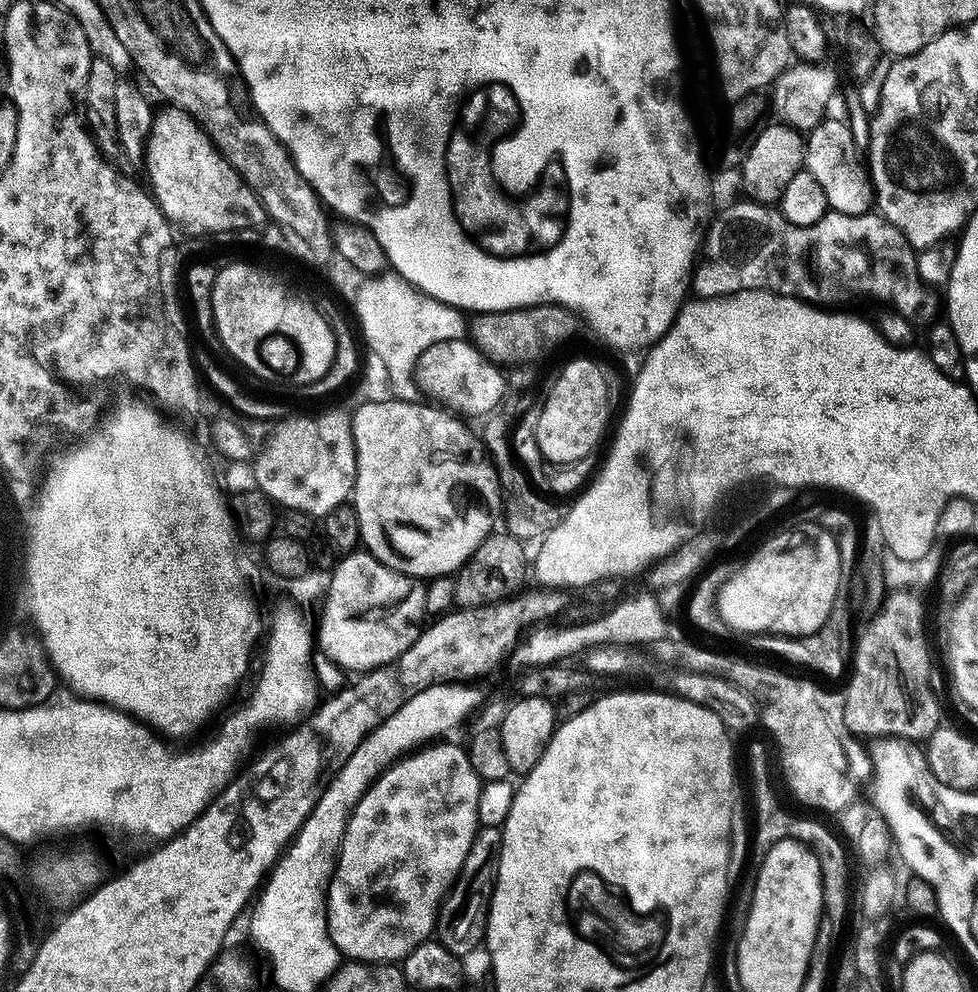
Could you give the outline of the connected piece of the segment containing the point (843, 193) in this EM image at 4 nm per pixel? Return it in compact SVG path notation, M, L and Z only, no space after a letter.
M825 118L807 133L804 145L804 168L810 174L814 174L818 186L822 186L831 211L861 216L863 212L873 207L874 193L865 161L861 153L856 150L852 132L843 119L840 121Z

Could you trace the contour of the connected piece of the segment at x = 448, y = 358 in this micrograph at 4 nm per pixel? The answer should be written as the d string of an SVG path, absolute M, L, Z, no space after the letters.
M468 338L434 342L434 346L418 358L416 383L426 396L434 396L439 405L458 414L462 411L479 418L495 412L506 395L505 373Z

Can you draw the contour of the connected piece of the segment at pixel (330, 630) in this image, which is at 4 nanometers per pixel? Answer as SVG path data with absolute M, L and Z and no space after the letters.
M367 550L359 551L349 551L335 563L330 574L328 594L322 602L320 626L316 628L319 651L321 648L328 659L346 670L356 671L356 674L395 663L419 637L422 631L420 620L426 614L425 585L417 577L390 570Z

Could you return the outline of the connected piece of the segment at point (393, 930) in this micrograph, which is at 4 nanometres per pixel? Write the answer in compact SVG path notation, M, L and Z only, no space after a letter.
M432 742L411 754L405 755L395 763L389 765L375 780L369 784L368 789L362 794L356 808L348 817L348 825L344 836L338 845L338 855L334 860L331 877L326 885L326 911L328 913L328 936L332 945L338 949L341 957L348 960L363 960L369 964L381 962L400 962L414 950L414 946L423 944L433 935L436 927L436 915L440 913L440 903L444 901L452 884L462 870L462 862L466 862L466 854L470 854L470 846L474 842L476 833L481 827L478 818L478 798L482 781L480 776L470 766L470 758L463 747L448 742Z

